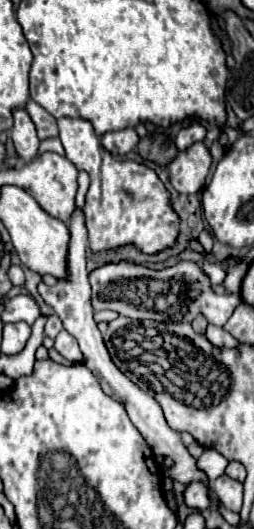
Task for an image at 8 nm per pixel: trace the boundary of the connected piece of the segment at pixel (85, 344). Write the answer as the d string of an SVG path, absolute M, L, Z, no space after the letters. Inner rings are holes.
M75 208L69 220L69 234L71 234L71 242L67 248L67 278L57 280L55 286L47 286L47 284L39 284L39 294L41 298L55 310L55 314L61 318L65 330L79 342L79 348L83 352L83 364L99 378L99 384L103 388L103 392L111 398L115 398L119 404L125 406L131 422L135 424L135 428L143 434L147 446L151 450L161 450L161 456L169 456L173 458L173 466L165 472L169 474L173 480L189 484L195 480L207 482L207 476L197 468L195 458L187 452L185 444L181 442L179 432L171 430L169 424L165 422L163 410L157 404L155 398L151 398L147 392L143 392L139 386L135 386L111 360L109 350L103 342L103 336L97 328L97 322L93 318L95 310L91 306L91 284L89 284L89 274L87 274L87 226L85 226L85 214L81 208Z

